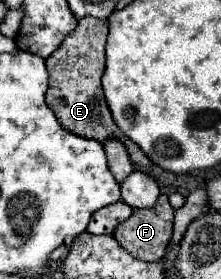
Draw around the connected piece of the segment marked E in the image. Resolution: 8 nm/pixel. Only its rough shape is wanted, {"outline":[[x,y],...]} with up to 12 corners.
{"outline":[[83,18],[47,58],[47,106],[75,136],[119,140],[103,96],[109,22]]}

